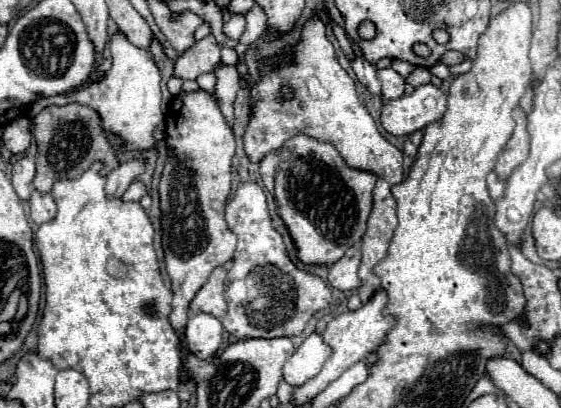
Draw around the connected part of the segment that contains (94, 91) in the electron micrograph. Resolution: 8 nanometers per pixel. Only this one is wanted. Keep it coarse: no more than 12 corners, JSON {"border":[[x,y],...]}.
{"border":[[117,31],[111,69],[47,105],[91,105],[125,149],[151,149],[163,121],[161,71]]}

